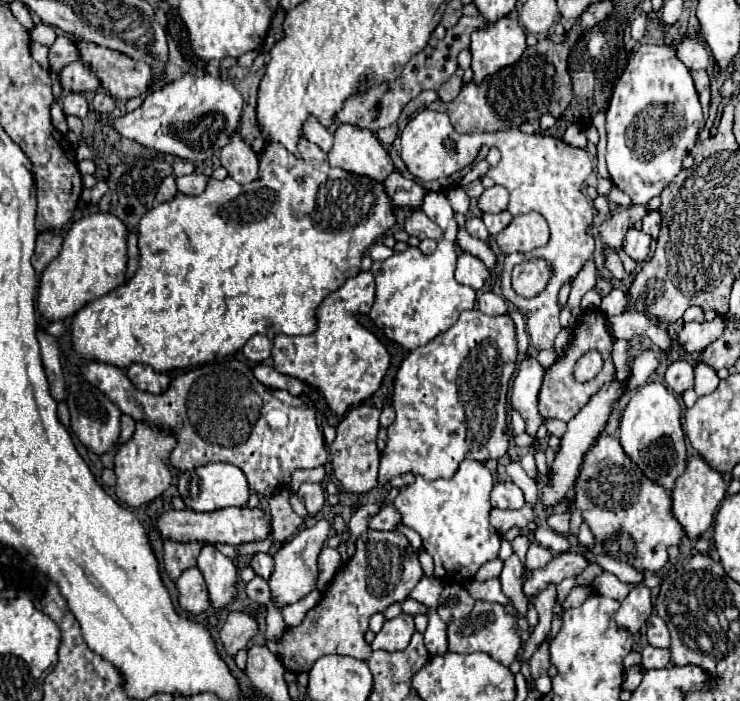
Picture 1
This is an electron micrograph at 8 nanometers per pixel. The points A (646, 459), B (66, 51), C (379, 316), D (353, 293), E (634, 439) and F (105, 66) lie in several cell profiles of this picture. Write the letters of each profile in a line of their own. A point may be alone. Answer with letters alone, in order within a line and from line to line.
A E
B
C
D
F

